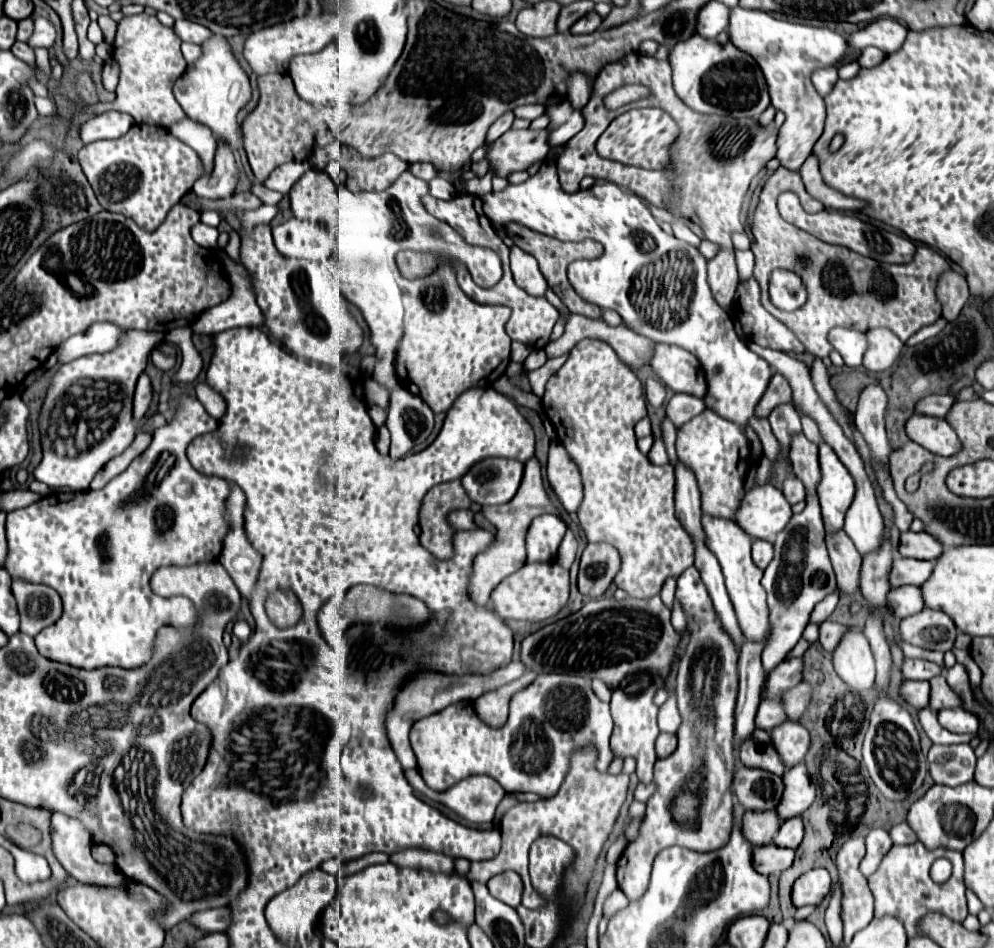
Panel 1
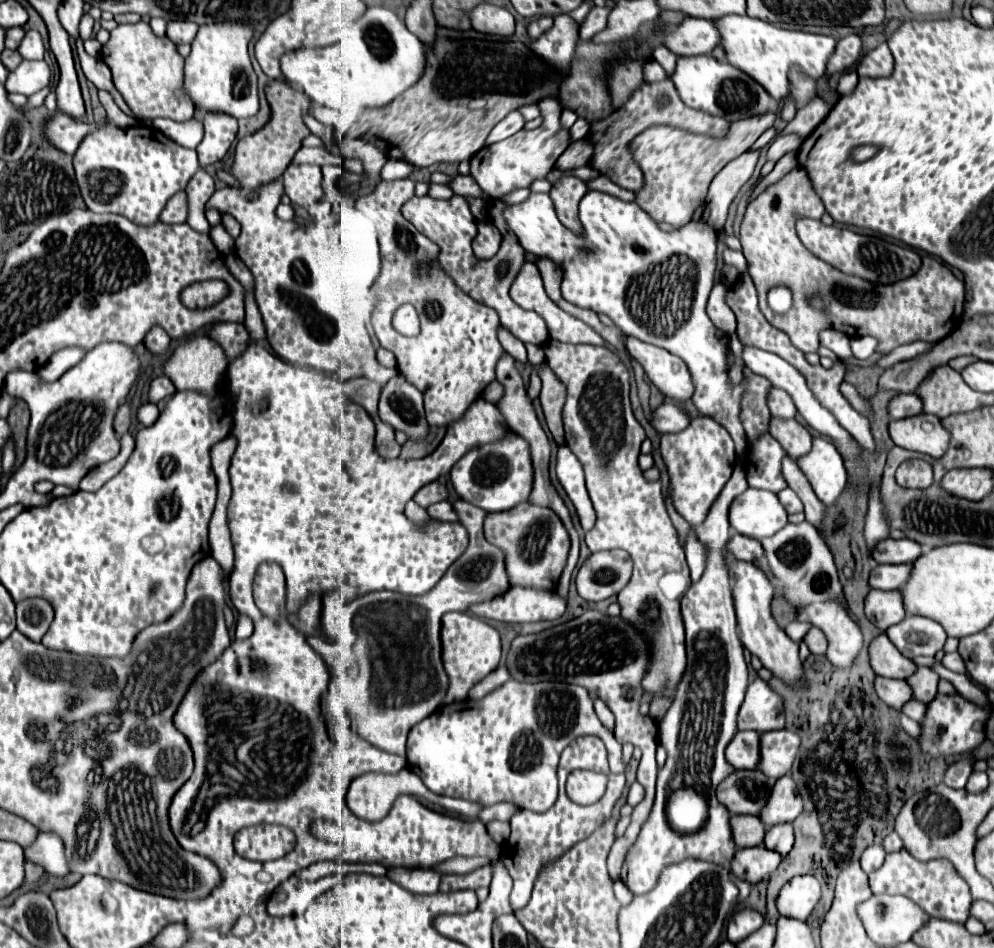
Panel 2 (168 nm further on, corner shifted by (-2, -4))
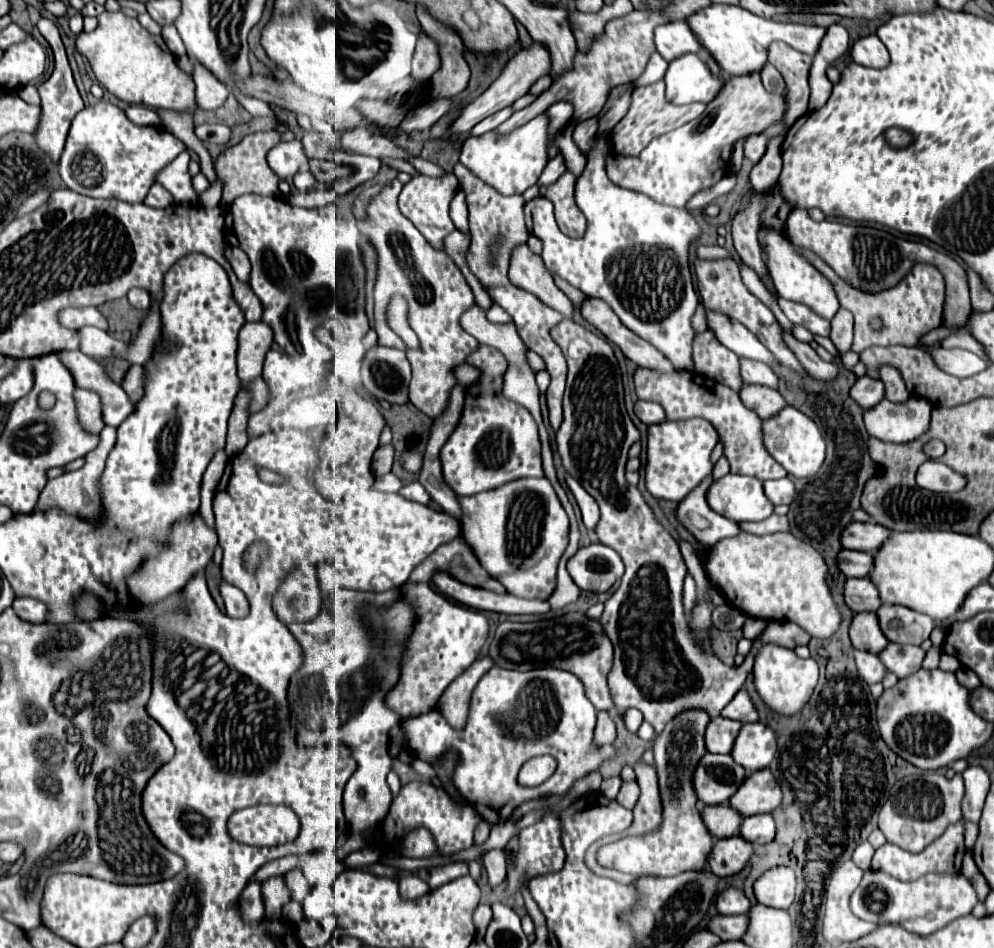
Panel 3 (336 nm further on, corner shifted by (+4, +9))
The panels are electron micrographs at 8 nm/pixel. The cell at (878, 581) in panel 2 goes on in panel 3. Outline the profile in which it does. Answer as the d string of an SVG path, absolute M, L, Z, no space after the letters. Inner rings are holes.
M842 549L838 555L838 565L846 577L868 577L874 567L874 555Z

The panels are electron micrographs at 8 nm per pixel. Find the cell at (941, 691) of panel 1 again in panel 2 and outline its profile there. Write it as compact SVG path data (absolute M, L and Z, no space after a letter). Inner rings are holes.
M916 666L916 672L910 674L906 678L906 682L908 682L912 694L916 696L916 700L920 700L920 702L932 700L932 696L936 696L936 692L938 692L938 674L926 666Z

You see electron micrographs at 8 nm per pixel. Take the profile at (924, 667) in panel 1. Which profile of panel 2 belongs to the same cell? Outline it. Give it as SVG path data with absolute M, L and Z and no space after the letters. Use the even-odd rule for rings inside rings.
M880 634L870 642L868 658L870 658L872 670L878 676L906 680L916 670L916 664L912 660L908 660L906 656L902 656L896 650L896 646L888 640L886 634Z

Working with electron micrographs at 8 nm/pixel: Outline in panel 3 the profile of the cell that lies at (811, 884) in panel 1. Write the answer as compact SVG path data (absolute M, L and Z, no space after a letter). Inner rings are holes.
M774 867L766 871L756 883L754 893L758 903L776 907L776 909L788 909L794 903L796 895L796 873L790 867Z

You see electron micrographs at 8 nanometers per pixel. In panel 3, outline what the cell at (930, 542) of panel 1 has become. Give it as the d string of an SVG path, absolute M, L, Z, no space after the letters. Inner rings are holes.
M852 521L846 531L842 533L842 545L844 549L856 549L856 551L866 551L866 553L876 553L884 543L886 537L890 537L890 529L878 525L878 523L858 523Z

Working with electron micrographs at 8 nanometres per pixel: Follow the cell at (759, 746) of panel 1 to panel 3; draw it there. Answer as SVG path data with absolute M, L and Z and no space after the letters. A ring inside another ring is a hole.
M714 717L710 721L710 727L706 729L708 753L730 753L740 729L742 729L742 723L738 721L730 721L726 717Z

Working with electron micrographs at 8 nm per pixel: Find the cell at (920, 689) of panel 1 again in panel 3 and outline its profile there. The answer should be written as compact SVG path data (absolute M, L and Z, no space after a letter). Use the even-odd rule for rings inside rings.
M856 651L856 667L858 667L858 673L862 675L862 679L872 685L872 683L882 683L884 675L888 673L884 663L872 655L872 653L866 653L866 651Z

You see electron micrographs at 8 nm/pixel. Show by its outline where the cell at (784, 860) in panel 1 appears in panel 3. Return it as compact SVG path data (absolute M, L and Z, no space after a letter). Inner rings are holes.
M740 835L718 839L714 851L708 855L708 865L718 877L728 877L740 873L754 853L754 845Z

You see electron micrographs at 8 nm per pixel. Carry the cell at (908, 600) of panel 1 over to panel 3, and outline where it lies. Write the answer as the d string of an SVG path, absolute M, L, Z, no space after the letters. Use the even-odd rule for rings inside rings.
M848 579L844 601L854 613L876 613L878 607L882 607L882 599L878 593L878 587L868 579Z

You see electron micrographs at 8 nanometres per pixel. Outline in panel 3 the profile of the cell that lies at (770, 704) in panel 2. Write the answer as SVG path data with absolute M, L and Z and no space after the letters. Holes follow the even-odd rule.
M744 687L722 709L720 715L726 717L726 719L742 721L742 723L754 723L754 721L758 721L758 709L754 707L754 703L752 703L752 699L750 699L750 695L748 695L748 691Z

